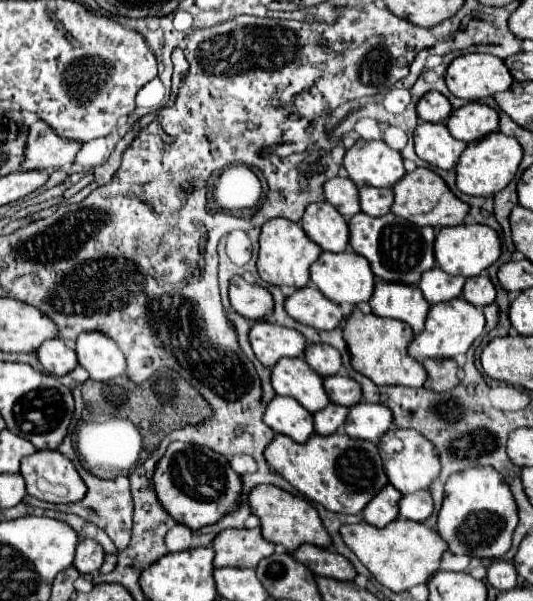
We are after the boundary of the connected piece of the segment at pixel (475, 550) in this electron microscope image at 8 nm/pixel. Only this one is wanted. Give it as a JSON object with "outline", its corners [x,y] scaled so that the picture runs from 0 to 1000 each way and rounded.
{"outline":[[[880,779],[839,799],[820,875],[850,922],[884,922],[891,928],[944,925],[959,908],[970,865],[970,842],[955,805],[947,805],[947,795],[929,779]]]}

